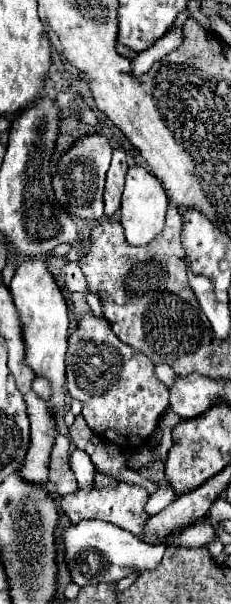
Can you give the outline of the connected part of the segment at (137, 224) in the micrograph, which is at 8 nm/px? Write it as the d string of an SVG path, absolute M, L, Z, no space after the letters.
M129 167L125 179L125 191L121 199L121 225L125 229L125 237L131 245L147 245L155 235L161 233L167 211L167 193L159 179L145 167Z

